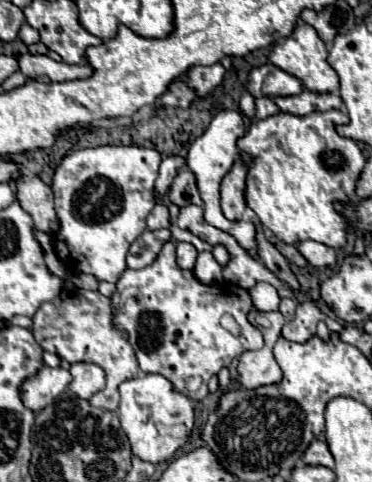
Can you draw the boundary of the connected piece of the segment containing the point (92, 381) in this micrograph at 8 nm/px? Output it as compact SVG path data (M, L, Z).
M76 362L70 366L70 374L72 374L72 382L68 390L74 392L78 398L88 400L94 392L104 388L104 372L96 364Z

